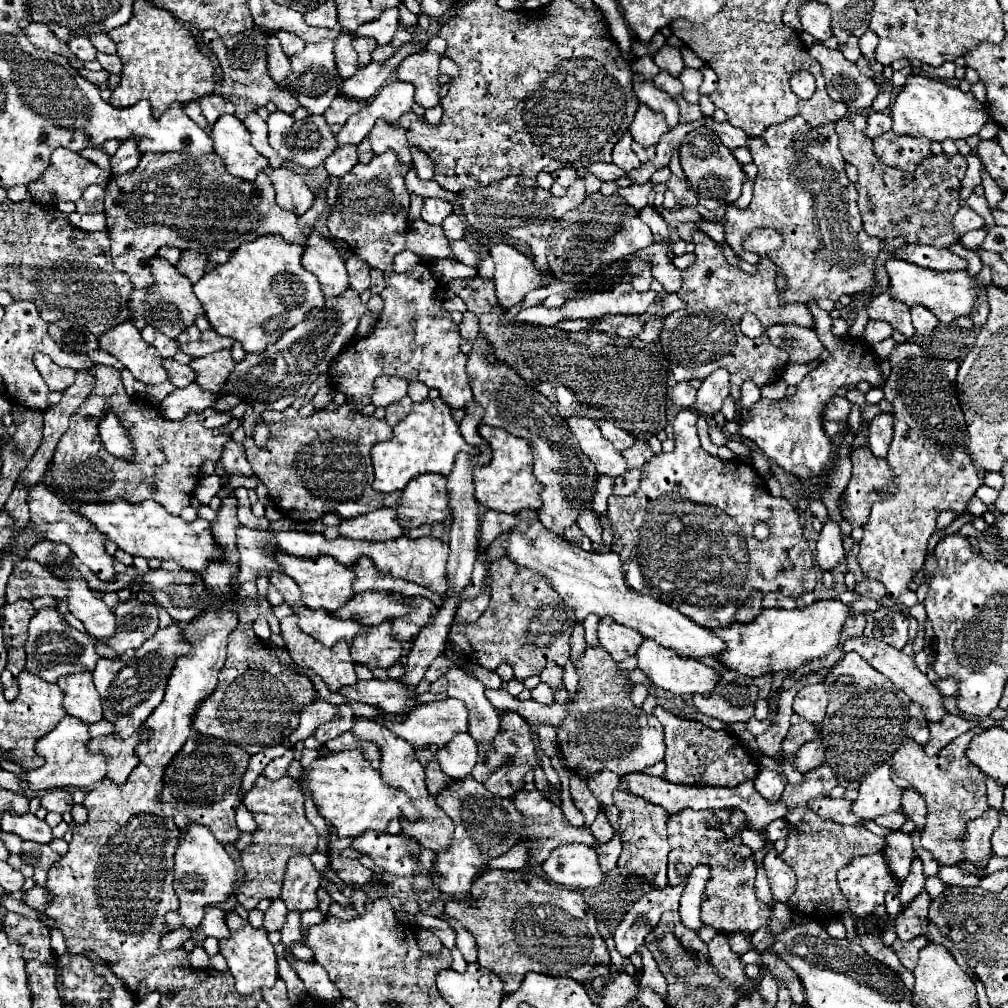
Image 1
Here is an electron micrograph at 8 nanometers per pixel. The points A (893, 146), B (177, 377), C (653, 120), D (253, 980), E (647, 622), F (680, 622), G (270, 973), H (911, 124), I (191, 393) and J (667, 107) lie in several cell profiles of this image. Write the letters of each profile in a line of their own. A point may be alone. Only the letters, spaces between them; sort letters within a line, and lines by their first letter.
A
B
C
D G
E F
H
I
J

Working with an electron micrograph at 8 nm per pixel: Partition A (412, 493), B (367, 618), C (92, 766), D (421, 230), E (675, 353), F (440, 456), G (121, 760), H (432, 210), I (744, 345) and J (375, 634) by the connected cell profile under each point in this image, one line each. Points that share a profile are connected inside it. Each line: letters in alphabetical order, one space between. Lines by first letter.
A
B
C
D
E I
F
G
H
J

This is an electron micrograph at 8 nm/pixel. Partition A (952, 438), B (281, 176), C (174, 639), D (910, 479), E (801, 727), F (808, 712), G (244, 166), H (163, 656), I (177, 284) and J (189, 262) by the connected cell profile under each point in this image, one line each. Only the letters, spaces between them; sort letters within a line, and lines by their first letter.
A D
B
C H
E
F
G
I
J

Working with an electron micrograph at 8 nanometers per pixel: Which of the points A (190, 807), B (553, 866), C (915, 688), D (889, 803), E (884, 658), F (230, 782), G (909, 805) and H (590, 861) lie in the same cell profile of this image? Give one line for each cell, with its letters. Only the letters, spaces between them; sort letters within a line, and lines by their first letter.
A F
B H
C E
D
G

